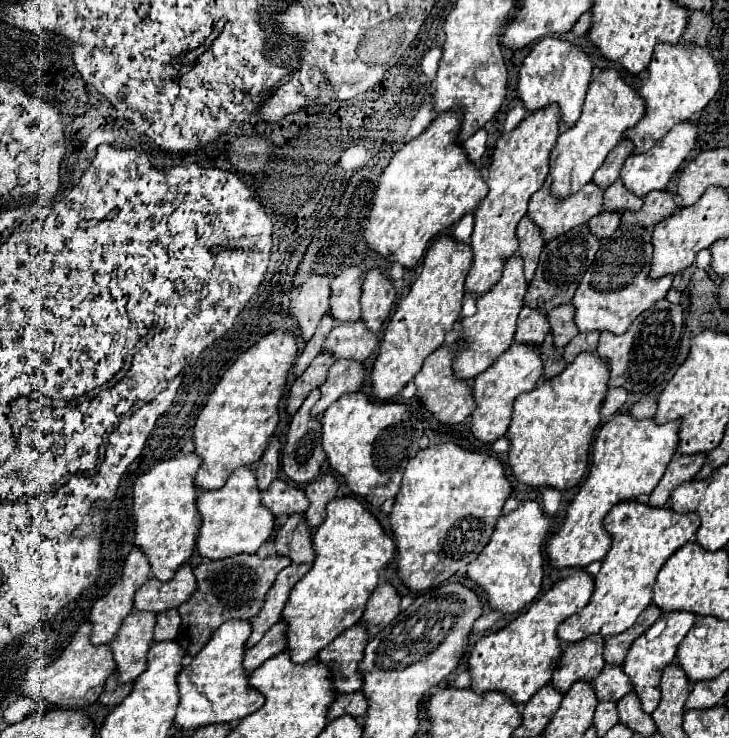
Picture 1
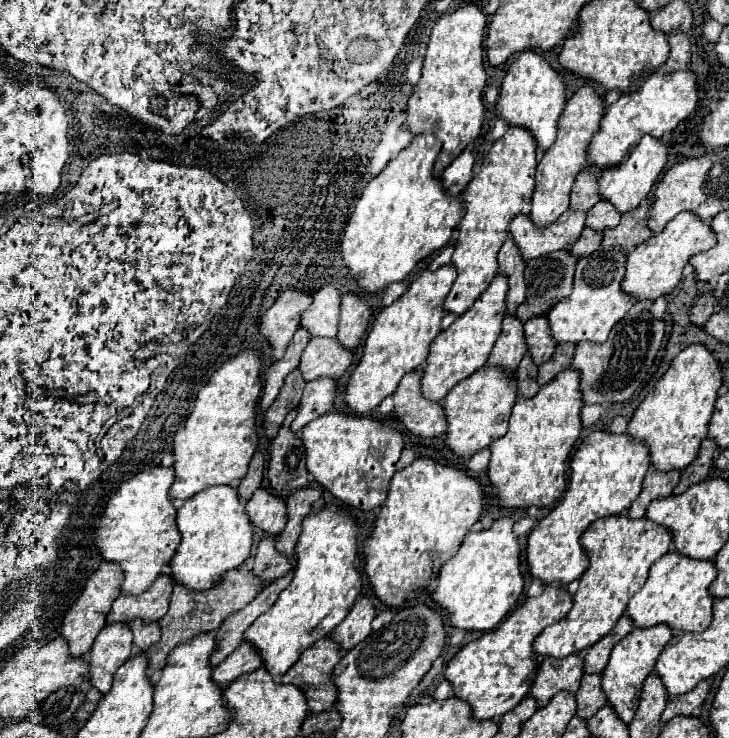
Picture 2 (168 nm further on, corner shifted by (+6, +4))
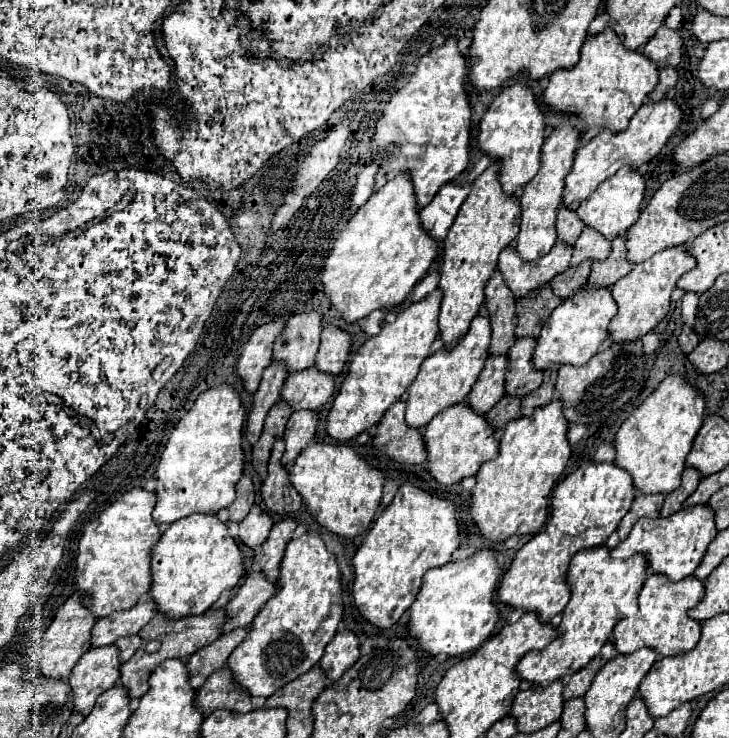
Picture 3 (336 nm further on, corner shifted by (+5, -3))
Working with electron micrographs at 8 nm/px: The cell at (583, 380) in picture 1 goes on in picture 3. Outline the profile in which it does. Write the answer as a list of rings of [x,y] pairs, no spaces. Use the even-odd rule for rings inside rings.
[[[557,400],[549,402],[547,406],[535,408],[531,420],[519,418],[517,422],[509,422],[505,430],[501,430],[499,436],[499,456],[491,462],[485,462],[479,472],[475,474],[475,488],[471,490],[471,504],[469,504],[469,516],[477,528],[477,532],[489,540],[489,542],[503,542],[511,536],[523,536],[523,534],[537,534],[545,520],[547,520],[547,508],[549,498],[553,492],[553,486],[557,478],[563,474],[567,460],[571,456],[571,448],[567,442],[567,422],[561,418],[561,404]]]

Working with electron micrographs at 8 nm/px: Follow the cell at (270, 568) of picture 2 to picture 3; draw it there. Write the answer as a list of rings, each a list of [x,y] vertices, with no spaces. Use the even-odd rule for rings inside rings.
[[[253,570],[251,574],[247,574],[243,586],[237,590],[237,594],[229,600],[229,604],[225,606],[225,624],[221,626],[223,634],[235,630],[235,628],[245,628],[253,622],[257,610],[273,596],[273,592],[277,592],[275,582],[267,582],[267,578],[263,578],[263,574],[257,574],[257,570]]]

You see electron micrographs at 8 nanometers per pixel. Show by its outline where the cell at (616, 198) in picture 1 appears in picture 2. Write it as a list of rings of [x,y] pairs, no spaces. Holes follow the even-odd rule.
[[[600,199],[590,211],[588,211],[588,217],[586,217],[586,225],[592,227],[592,229],[598,229],[598,231],[604,231],[606,227],[616,227],[620,223],[622,215],[620,211],[608,203],[606,199]]]

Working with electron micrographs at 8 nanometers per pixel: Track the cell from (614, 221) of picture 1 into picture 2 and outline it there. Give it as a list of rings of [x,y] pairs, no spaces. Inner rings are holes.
[[[584,227],[582,235],[578,237],[578,241],[572,245],[572,253],[582,257],[582,255],[590,255],[592,251],[596,251],[602,243],[602,233],[594,231],[590,227]]]

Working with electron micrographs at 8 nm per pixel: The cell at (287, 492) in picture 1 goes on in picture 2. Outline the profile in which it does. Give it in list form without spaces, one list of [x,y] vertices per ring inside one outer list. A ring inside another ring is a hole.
[[[260,487],[250,501],[246,503],[250,521],[268,535],[276,535],[286,527],[286,499],[270,493],[266,487]]]

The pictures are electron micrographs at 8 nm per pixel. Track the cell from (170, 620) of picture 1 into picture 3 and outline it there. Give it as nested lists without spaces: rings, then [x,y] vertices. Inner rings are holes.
[[[129,636],[129,638],[119,638],[119,642],[115,644],[119,648],[119,662],[129,660],[135,650],[141,646],[141,638],[139,636]]]

